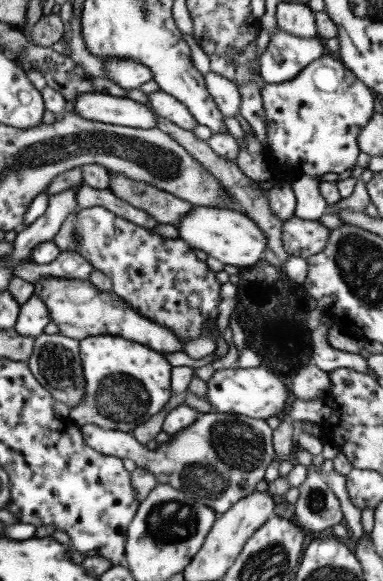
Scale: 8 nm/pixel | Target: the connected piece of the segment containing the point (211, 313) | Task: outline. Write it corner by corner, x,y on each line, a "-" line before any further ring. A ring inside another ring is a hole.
99,205
77,208
73,230
75,252
91,263
93,269
107,274
111,278
110,291
125,300
135,312
171,328
177,338
188,341
211,332
216,343
220,283
205,261
197,259
181,239
161,238
152,230
117,217

